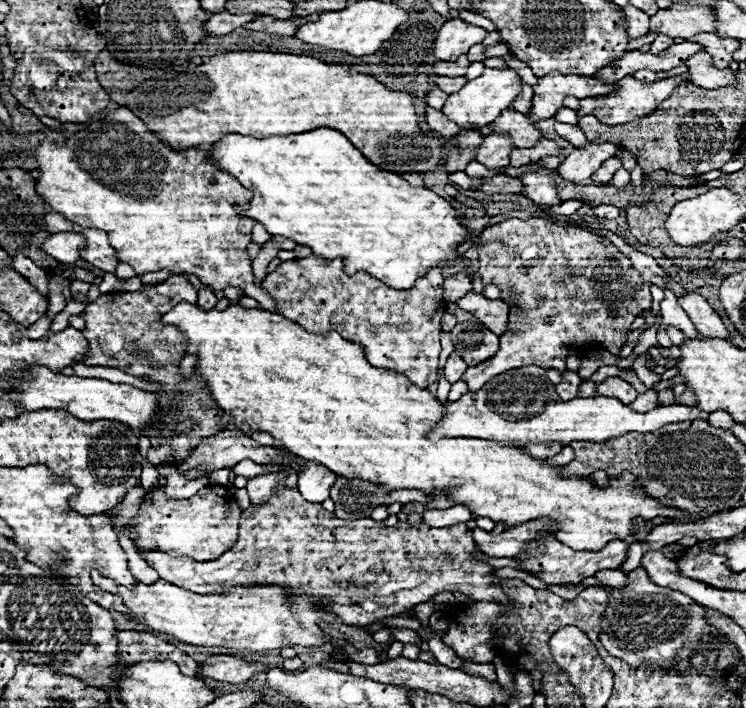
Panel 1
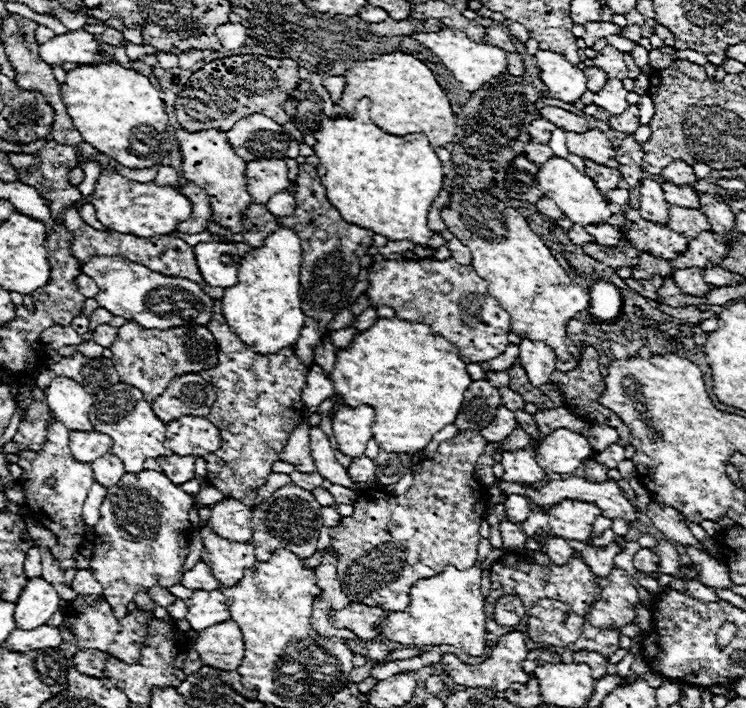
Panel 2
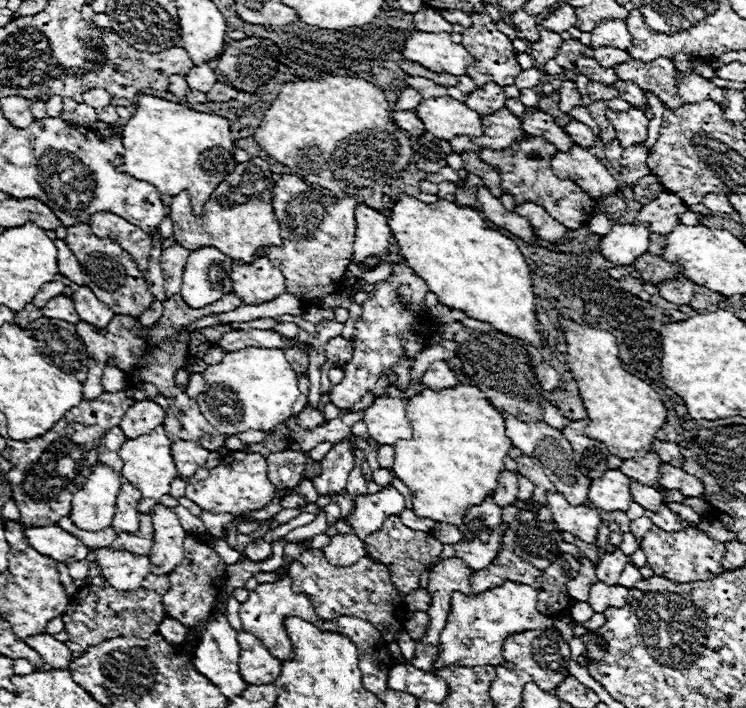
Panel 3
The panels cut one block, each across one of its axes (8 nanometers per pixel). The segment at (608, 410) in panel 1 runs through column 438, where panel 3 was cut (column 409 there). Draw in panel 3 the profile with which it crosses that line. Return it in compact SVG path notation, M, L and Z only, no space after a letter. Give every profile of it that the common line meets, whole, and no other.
M382 398L374 402L364 416L368 434L380 444L394 444L396 440L410 440L412 426L406 418L406 400Z

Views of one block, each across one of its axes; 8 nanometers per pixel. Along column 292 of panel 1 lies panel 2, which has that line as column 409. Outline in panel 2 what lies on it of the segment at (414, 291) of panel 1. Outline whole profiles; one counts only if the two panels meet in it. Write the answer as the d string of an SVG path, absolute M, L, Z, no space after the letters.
M454 258L372 262L368 282L366 296L372 308L392 306L398 320L428 324L434 334L460 348L466 364L492 360L510 344L510 314L488 294L488 282L480 278L472 266L462 266Z

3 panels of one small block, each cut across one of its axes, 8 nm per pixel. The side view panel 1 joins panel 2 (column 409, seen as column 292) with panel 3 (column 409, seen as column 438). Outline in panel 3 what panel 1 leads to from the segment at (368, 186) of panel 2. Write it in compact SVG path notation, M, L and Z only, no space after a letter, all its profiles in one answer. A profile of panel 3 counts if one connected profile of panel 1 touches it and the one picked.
M402 194L390 212L388 226L406 264L428 284L430 292L434 292L444 306L486 322L514 340L536 348L546 344L546 338L536 328L536 294L532 270L524 254L514 240L488 228L478 210L456 206L448 200L424 204Z

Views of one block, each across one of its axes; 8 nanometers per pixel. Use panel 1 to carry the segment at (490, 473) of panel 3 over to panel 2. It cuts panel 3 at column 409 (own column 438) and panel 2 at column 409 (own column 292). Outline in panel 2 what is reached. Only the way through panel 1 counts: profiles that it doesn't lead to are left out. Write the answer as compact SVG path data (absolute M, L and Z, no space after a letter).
M380 318L370 330L356 334L350 348L338 352L330 378L336 394L340 394L348 406L366 404L376 410L374 440L380 448L386 452L406 454L424 450L436 432L448 424L454 424L460 404L464 402L464 392L472 384L472 378L466 372L466 362L460 358L458 348L452 342L434 336L428 324L404 322L398 318Z

